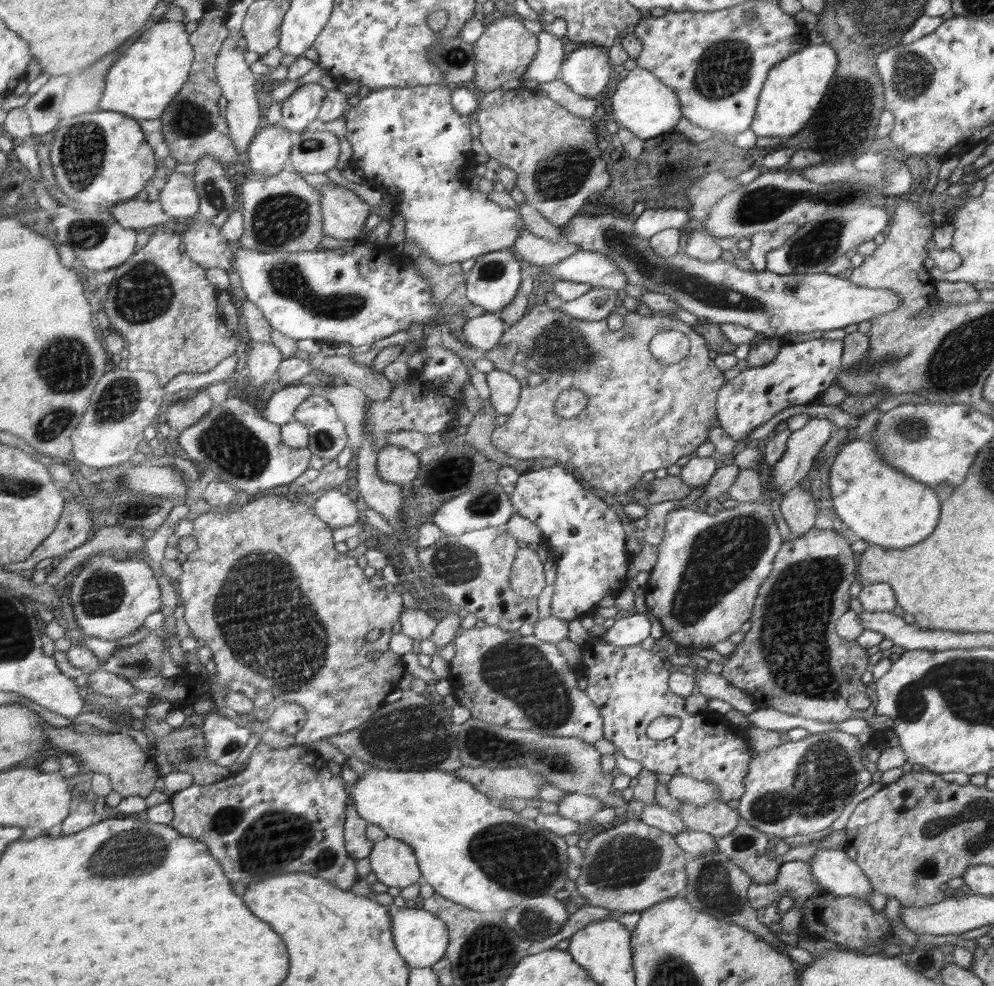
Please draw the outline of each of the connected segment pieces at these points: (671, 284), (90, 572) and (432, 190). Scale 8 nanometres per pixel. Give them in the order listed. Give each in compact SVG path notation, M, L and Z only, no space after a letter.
M581 214L569 224L564 224L563 241L574 243L578 250L594 251L604 253L610 257L624 273L628 276L628 284L639 284L648 292L666 294L681 307L698 318L705 317L706 321L713 323L734 323L747 326L757 333L765 334L767 339L783 338L788 332L814 332L814 330L834 330L844 328L844 326L855 325L864 320L876 319L878 316L888 314L896 310L902 302L902 297L890 288L868 288L862 285L855 285L848 280L848 276L836 276L826 271L811 275L787 275L776 274L775 272L746 271L739 269L732 259L716 259L712 262L702 262L692 256L688 256L684 251L679 251L670 256L662 258L656 254L648 239L642 239L633 232L634 222L616 218L612 214L608 216L592 216L591 214Z
M108 552L100 553L88 561L70 588L75 618L82 629L82 635L104 640L122 640L140 630L152 614L162 611L162 588L156 579L158 571L153 564L137 558L116 560Z
M445 83L412 88L380 88L362 98L345 116L345 137L352 145L352 155L347 166L360 170L366 184L382 193L390 188L400 190L396 195L396 203L398 214L406 222L406 239L419 246L421 254L436 264L462 263L494 251L511 250L519 233L526 227L517 211L496 204L488 199L486 193L470 187L468 179L458 177L456 172L468 162L472 136L468 128L470 118L456 111L450 101L451 91Z

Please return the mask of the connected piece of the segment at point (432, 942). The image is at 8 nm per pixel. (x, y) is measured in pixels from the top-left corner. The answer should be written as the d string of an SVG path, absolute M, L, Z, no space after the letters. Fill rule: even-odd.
M396 905L390 906L394 928L395 946L400 956L407 962L411 970L414 968L431 968L440 958L444 957L450 944L450 935L447 926L442 920L424 910L400 909Z

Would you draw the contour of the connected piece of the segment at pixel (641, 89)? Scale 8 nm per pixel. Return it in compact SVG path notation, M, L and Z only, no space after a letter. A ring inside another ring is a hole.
M637 66L629 70L625 79L617 81L615 84L616 88L610 98L614 121L633 132L638 138L646 140L646 138L654 138L662 132L668 132L682 118L678 94L663 84L659 77L650 70Z

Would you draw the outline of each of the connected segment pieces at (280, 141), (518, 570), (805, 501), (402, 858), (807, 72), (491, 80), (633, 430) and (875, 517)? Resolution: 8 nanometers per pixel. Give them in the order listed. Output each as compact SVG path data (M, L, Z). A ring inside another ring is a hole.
M279 124L260 129L245 152L250 170L260 176L274 176L282 171L290 154L288 130Z
M535 547L519 548L510 573L511 588L523 598L538 598L547 586L543 563Z
M790 490L783 497L780 512L790 528L790 537L804 536L816 524L817 504L813 495L808 490Z
M387 836L375 843L367 857L377 880L389 887L403 889L422 879L418 857L411 845L404 841Z
M804 43L804 46L792 55L792 60L784 59L784 64L780 64L780 68L772 72L768 88L763 88L764 100L759 100L755 120L752 120L750 126L757 136L779 136L791 141L794 135L806 126L834 76L839 61L836 60L836 53L835 49L826 43Z
M507 16L486 26L484 34L472 44L472 49L476 59L476 76L472 78L474 85L482 92L490 93L517 83L538 52L538 39L524 28L521 16Z
M536 302L536 304L530 308L526 315L524 315L518 322L514 322L510 328L505 329L502 338L498 340L498 344L486 352L485 357L494 363L496 369L510 373L514 378L517 378L521 384L521 392L519 402L516 408L511 412L508 420L496 428L491 439L491 444L494 450L500 450L506 455L512 456L518 459L535 459L538 457L552 458L557 461L559 465L569 468L570 471L577 471L580 477L583 477L585 482L594 488L603 488L608 494L626 495L626 493L632 490L634 486L634 480L638 480L644 472L648 470L667 469L668 466L672 466L678 462L678 458L682 456L689 456L700 446L709 441L709 433L716 429L716 396L719 396L720 388L727 384L726 378L722 376L720 369L716 368L710 360L709 346L706 346L706 339L704 336L692 330L692 326L688 326L684 322L680 322L680 319L674 317L654 316L651 312L639 309L638 311L629 311L624 317L624 324L622 328L616 331L612 331L608 328L606 318L597 321L582 320L576 317L570 316L568 313L564 313L558 309L551 309L546 302ZM665 330L679 330L683 332L689 338L689 353L678 361L676 364L663 364L659 360L654 358L650 352L649 344L651 337L659 332ZM536 372L540 373L543 377L541 384L532 384L532 376L536 376ZM573 387L574 390L582 390L584 396L588 394L588 408L584 408L580 414L572 419L558 417L554 406L556 406L556 398L562 390L570 390Z
M871 440L846 442L836 453L829 473L830 504L855 538L884 548L908 548L934 532L940 520L940 500L930 486L911 480L884 463Z

